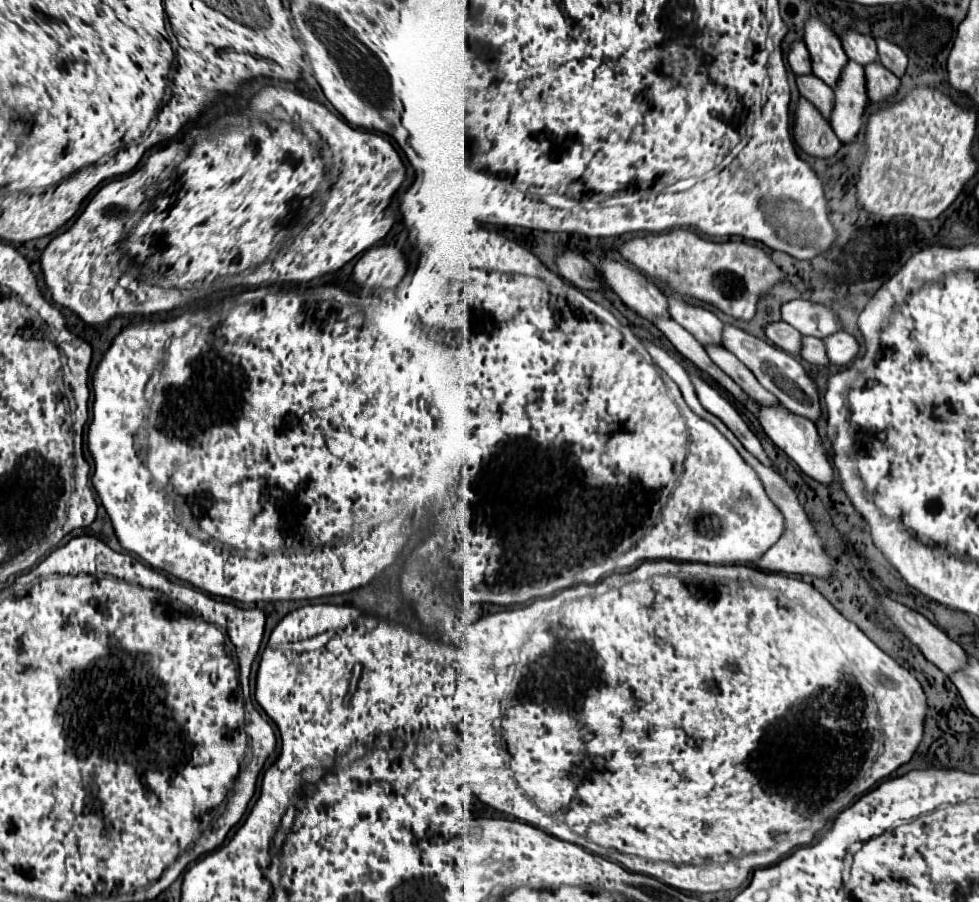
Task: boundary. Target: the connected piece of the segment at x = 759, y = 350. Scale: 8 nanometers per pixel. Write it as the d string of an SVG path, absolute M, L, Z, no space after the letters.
M723 325L723 331L721 331L721 337L723 337L723 347L727 351L731 351L741 363L745 363L751 373L757 377L757 381L769 391L773 393L779 403L783 403L783 407L787 407L789 411L795 411L799 415L807 415L811 417L813 421L819 419L821 415L821 401L819 401L819 393L817 393L817 387L815 383L807 377L805 369L801 367L801 363L797 361L795 355L775 347L775 345L769 345L767 341L763 339L757 339L733 325Z

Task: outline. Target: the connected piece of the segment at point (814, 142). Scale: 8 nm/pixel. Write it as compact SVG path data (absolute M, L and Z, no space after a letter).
M805 97L799 99L795 109L795 143L811 157L833 157L841 147L841 141L831 131L829 121L813 107Z

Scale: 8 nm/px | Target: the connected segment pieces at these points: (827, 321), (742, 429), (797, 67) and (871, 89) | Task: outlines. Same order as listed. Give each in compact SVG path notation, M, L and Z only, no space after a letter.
M803 299L781 305L781 319L795 327L801 335L813 335L819 339L821 335L829 335L841 329L837 315L829 307Z
M689 375L689 379L691 379L693 387L695 387L695 393L697 393L701 405L703 405L709 413L713 413L715 417L719 417L719 419L735 433L735 437L741 441L741 445L743 445L751 455L755 455L763 465L769 465L769 467L771 467L771 461L769 461L769 457L765 455L765 451L763 451L759 439L751 433L751 429L749 429L747 423L741 419L741 415L733 409L733 405L731 405L727 399L723 399L723 397L719 395L719 391L715 391L715 389L713 389L709 383L705 383L699 375Z
M793 41L789 45L789 55L787 61L795 73L811 73L811 61L809 61L809 51L803 41Z
M879 61L865 65L865 79L867 79L867 95L871 101L883 101L889 95L893 95L899 87L899 79Z

